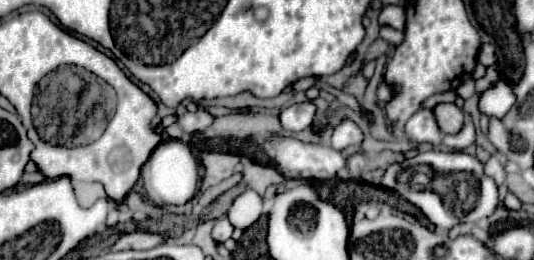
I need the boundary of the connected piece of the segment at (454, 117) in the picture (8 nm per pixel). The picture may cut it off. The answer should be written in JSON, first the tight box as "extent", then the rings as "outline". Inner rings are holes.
{"extent":[434,104,464,134],"outline":[[[438,104],[434,114],[444,134],[458,134],[464,126],[464,112],[456,104]]]}

